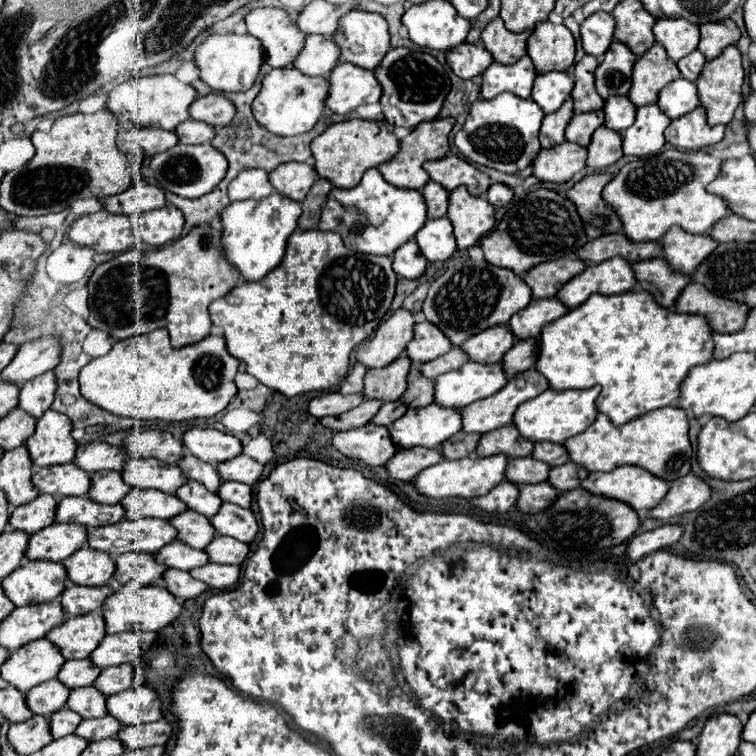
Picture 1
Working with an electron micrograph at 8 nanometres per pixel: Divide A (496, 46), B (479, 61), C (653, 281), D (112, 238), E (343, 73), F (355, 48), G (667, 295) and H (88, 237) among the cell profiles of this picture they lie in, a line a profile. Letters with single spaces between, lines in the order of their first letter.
A
B
C G
D H
E
F

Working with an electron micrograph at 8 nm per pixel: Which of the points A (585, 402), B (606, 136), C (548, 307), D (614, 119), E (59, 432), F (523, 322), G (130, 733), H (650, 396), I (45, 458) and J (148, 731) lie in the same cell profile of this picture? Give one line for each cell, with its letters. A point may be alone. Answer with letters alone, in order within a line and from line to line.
A
B
C F
D
E I
G J
H

